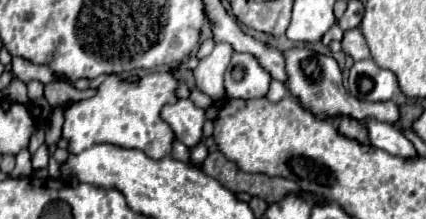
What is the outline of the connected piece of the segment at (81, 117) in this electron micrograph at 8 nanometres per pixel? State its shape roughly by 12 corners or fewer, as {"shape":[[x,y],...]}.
{"shape":[[169,72],[139,84],[107,76],[97,96],[65,110],[63,138],[171,156],[159,118],[177,100]]}

